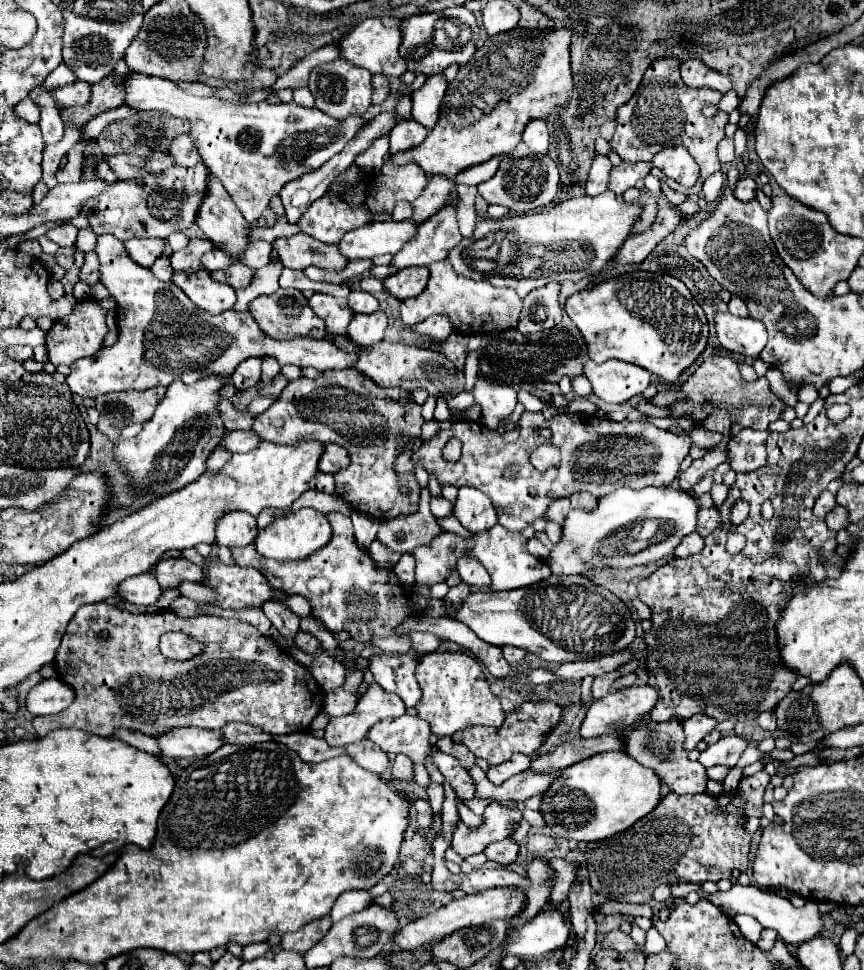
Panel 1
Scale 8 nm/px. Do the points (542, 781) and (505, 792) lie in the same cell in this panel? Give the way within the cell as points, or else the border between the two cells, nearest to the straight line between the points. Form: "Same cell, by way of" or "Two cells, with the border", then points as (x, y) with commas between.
Same cell, by way of (523, 793)

